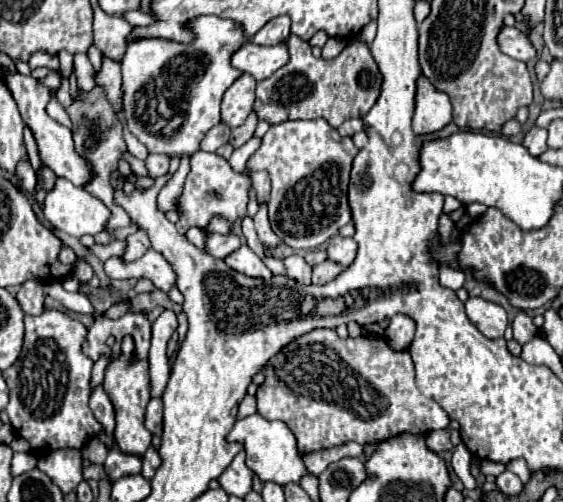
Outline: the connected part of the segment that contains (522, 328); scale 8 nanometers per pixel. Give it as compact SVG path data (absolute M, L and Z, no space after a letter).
M521 311L521 313L513 319L511 327L513 327L513 339L515 339L519 345L525 345L527 341L531 341L531 339L539 333L539 329L537 329L535 323L533 323L533 317L527 315L525 311Z

